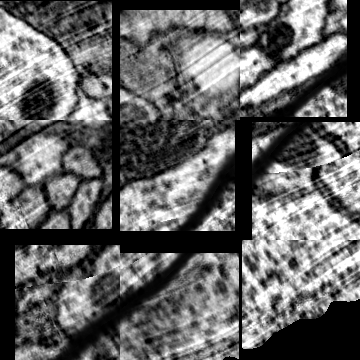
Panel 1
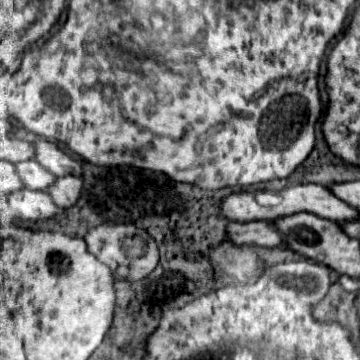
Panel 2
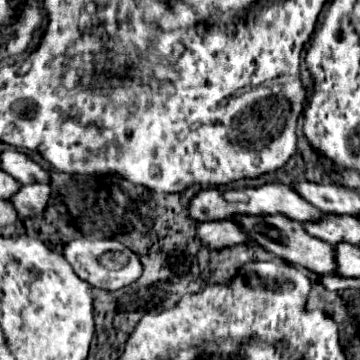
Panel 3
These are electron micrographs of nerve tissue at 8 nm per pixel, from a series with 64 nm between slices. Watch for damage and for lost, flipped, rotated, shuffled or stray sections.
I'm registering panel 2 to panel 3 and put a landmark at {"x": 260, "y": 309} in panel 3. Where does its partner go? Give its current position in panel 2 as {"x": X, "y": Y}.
{"x": 278, "y": 303}

